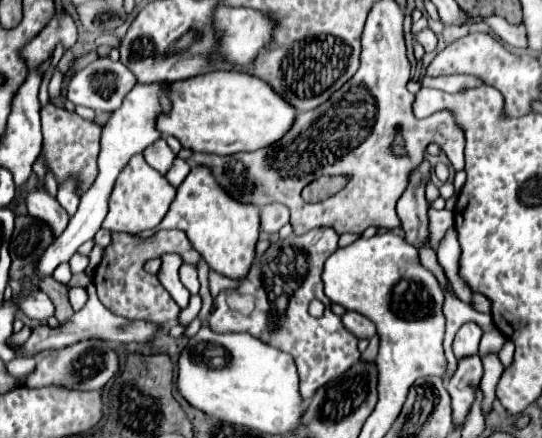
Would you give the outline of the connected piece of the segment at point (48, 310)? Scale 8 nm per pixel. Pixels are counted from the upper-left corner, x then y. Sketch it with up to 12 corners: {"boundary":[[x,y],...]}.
{"boundary":[[43,291],[21,299],[21,311],[39,323],[55,315]]}

